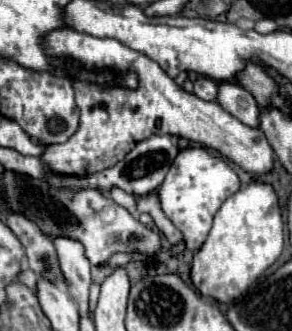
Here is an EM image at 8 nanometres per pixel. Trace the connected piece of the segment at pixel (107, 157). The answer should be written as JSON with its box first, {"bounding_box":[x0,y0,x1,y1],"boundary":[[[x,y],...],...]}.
{"bounding_box":[41,28,273,176],"boundary":[[[61,28],[45,38],[47,54],[61,62],[65,56],[79,60],[85,68],[105,68],[113,66],[119,70],[135,70],[139,74],[137,90],[123,88],[99,88],[97,84],[75,80],[75,100],[81,110],[79,130],[63,144],[51,144],[41,152],[43,164],[57,174],[65,176],[85,176],[95,174],[105,168],[115,166],[137,142],[149,138],[151,134],[177,134],[191,142],[205,144],[225,158],[239,164],[243,170],[253,174],[265,174],[273,168],[273,150],[261,130],[253,130],[241,124],[235,116],[225,112],[215,102],[205,102],[195,94],[185,92],[181,86],[169,78],[157,62],[149,60],[145,54],[135,52],[117,40],[95,38],[91,34],[75,32],[73,28]]]}

